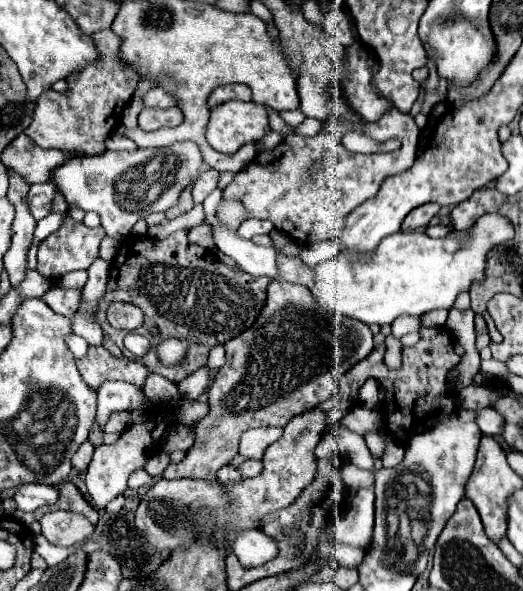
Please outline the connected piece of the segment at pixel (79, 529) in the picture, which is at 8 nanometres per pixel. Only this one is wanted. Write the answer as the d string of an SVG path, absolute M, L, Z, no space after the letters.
M56 510L46 514L42 520L42 534L48 538L50 544L56 546L72 546L76 542L88 540L94 534L94 524L86 520L84 514Z

